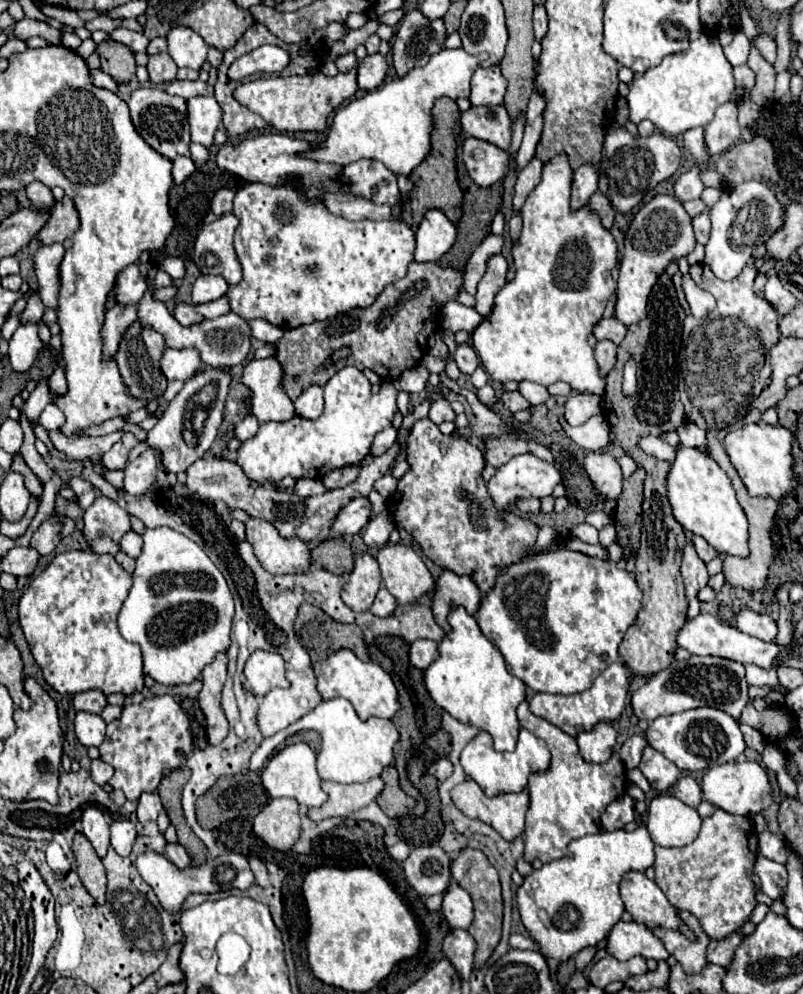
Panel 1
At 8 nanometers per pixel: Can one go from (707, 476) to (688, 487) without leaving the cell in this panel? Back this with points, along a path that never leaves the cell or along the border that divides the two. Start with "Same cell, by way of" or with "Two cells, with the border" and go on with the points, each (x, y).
Same cell, by way of (699, 490)

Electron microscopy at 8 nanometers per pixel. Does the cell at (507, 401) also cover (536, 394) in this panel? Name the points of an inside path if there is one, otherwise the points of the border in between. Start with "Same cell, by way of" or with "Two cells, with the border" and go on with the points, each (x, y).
Two cells, with the border (518, 390), (522, 394), (522, 397), (528, 400), (529, 408)

